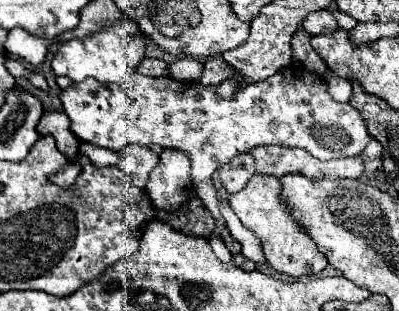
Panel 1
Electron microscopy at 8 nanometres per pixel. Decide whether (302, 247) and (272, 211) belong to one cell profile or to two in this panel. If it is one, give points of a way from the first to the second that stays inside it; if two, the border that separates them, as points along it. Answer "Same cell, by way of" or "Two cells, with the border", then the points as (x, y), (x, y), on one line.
Same cell, by way of (289, 230)

